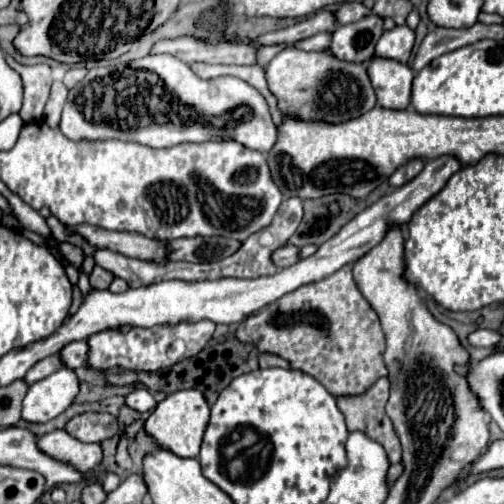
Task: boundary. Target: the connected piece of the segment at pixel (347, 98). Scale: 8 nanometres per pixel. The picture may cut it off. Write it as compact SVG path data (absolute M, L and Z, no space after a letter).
M299 48L281 50L265 68L269 92L277 98L281 116L299 120L337 122L337 112L365 112L375 106L375 92L369 82L365 64L345 62L329 52L305 52Z

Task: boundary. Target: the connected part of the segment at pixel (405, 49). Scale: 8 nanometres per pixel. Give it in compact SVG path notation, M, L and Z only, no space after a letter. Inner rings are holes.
M395 26L393 30L385 30L377 42L375 56L379 58L393 58L399 62L407 62L413 50L415 32L409 26Z

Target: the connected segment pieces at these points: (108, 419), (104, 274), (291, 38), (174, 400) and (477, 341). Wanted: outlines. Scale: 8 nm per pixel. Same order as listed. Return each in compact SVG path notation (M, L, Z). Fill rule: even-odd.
M83 412L73 416L65 430L81 442L103 442L119 432L119 422L111 414L103 412Z
M95 266L93 272L91 272L91 276L89 276L91 286L93 286L93 288L99 288L99 290L107 290L107 286L111 284L111 280L113 280L113 274L107 272L107 270L101 268L101 266Z
M319 10L317 14L289 26L289 28L283 28L283 30L277 30L277 32L269 32L269 34L263 34L263 36L257 36L253 38L249 44L253 48L261 48L261 46L275 46L275 44L295 44L303 38L309 38L309 36L315 36L319 32L327 32L327 30L335 30L335 18L333 18L333 12L331 10Z
M179 390L169 394L157 404L153 414L147 418L145 430L155 438L161 448L175 452L181 458L195 458L199 454L205 428L209 424L209 404L199 390Z
M477 328L471 336L469 336L469 344L471 346L493 346L497 344L501 338L499 332L495 330L483 330L483 328Z

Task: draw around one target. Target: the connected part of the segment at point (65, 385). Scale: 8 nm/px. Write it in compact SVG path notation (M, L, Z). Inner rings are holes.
M63 366L47 378L29 386L23 400L23 420L49 422L65 412L79 394L79 380L75 370Z

